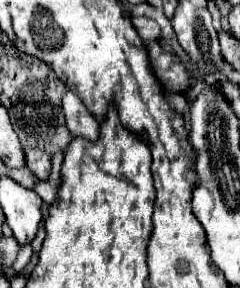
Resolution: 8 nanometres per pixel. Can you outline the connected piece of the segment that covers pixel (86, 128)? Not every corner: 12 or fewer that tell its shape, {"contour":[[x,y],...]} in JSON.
{"contour":[[76,94],[64,96],[66,126],[74,138],[98,140],[100,124]]}

